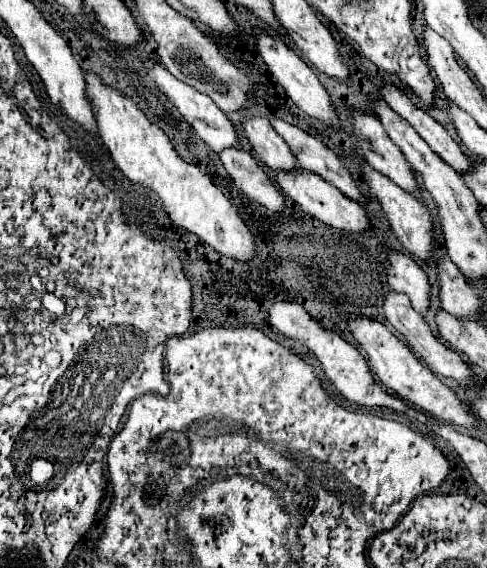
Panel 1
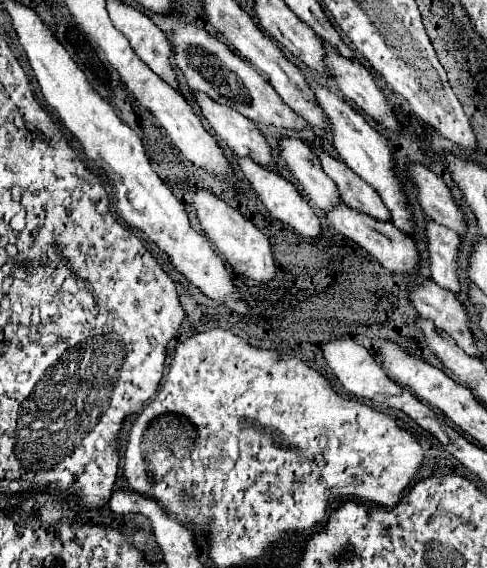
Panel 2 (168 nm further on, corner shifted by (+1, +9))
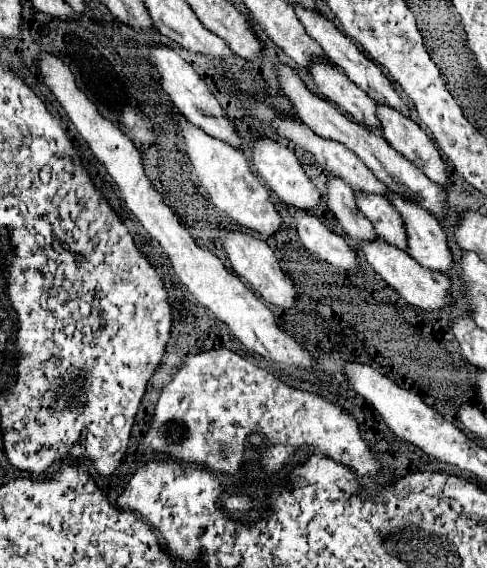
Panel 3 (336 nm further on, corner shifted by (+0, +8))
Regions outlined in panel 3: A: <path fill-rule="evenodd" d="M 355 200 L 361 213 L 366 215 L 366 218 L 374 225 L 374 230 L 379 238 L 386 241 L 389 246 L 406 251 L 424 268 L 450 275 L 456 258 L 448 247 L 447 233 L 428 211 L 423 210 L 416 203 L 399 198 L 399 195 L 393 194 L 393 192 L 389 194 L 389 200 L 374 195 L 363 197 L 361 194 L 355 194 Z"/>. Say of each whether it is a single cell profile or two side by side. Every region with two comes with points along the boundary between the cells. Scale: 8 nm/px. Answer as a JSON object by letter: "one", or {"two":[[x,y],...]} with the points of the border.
{"A":{"two":[[389,200],[404,220],[408,244],[407,252]]}}

